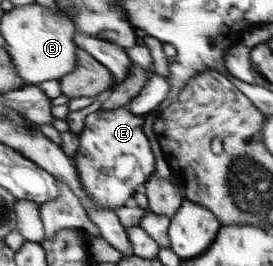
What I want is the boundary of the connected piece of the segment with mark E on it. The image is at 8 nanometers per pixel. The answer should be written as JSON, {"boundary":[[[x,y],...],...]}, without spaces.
{"boundary":[[[126,107],[110,111],[101,108],[86,118],[75,164],[83,188],[97,206],[114,211],[125,207],[125,202],[137,194],[137,188],[145,186],[155,174],[152,141],[145,132],[148,121],[145,115],[136,115]]]}

